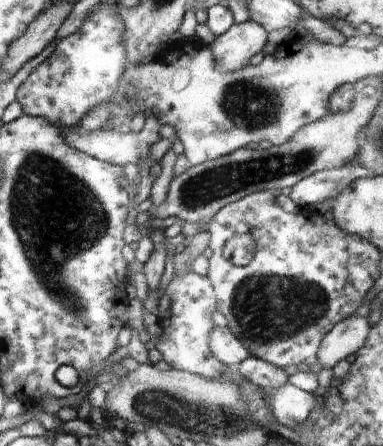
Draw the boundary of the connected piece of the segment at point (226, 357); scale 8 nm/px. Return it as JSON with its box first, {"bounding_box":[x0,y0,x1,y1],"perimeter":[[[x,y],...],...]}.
{"bounding_box":[209,327,251,366],"perimeter":[[[214,327],[209,343],[212,354],[226,366],[236,366],[251,355],[228,327]]]}

